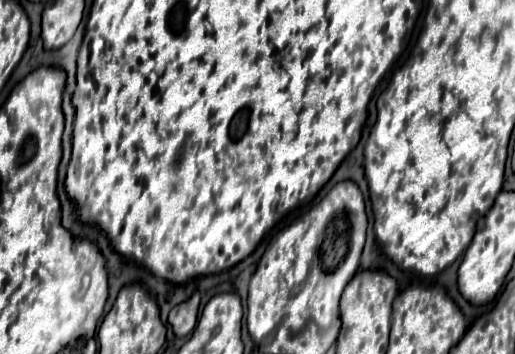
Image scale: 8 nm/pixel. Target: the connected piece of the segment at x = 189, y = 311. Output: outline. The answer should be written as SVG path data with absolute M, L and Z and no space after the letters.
M194 290L188 300L184 300L182 304L178 304L170 310L168 322L172 324L174 334L178 338L182 338L194 330L196 318L198 318L198 304L200 304L200 294L198 294L198 290Z

